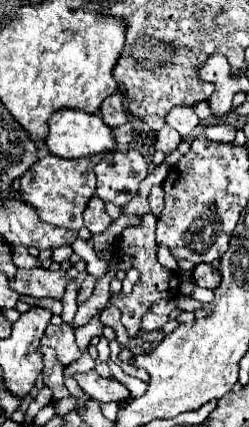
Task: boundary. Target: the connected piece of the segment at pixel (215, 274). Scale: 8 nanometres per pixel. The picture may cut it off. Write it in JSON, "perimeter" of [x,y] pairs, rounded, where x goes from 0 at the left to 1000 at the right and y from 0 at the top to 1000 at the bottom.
{"perimeter":[[[791,618],[783,632],[775,632],[775,656],[783,656],[791,670],[863,679],[871,665],[888,660],[888,642],[880,642],[880,632],[855,628],[847,618]]]}

